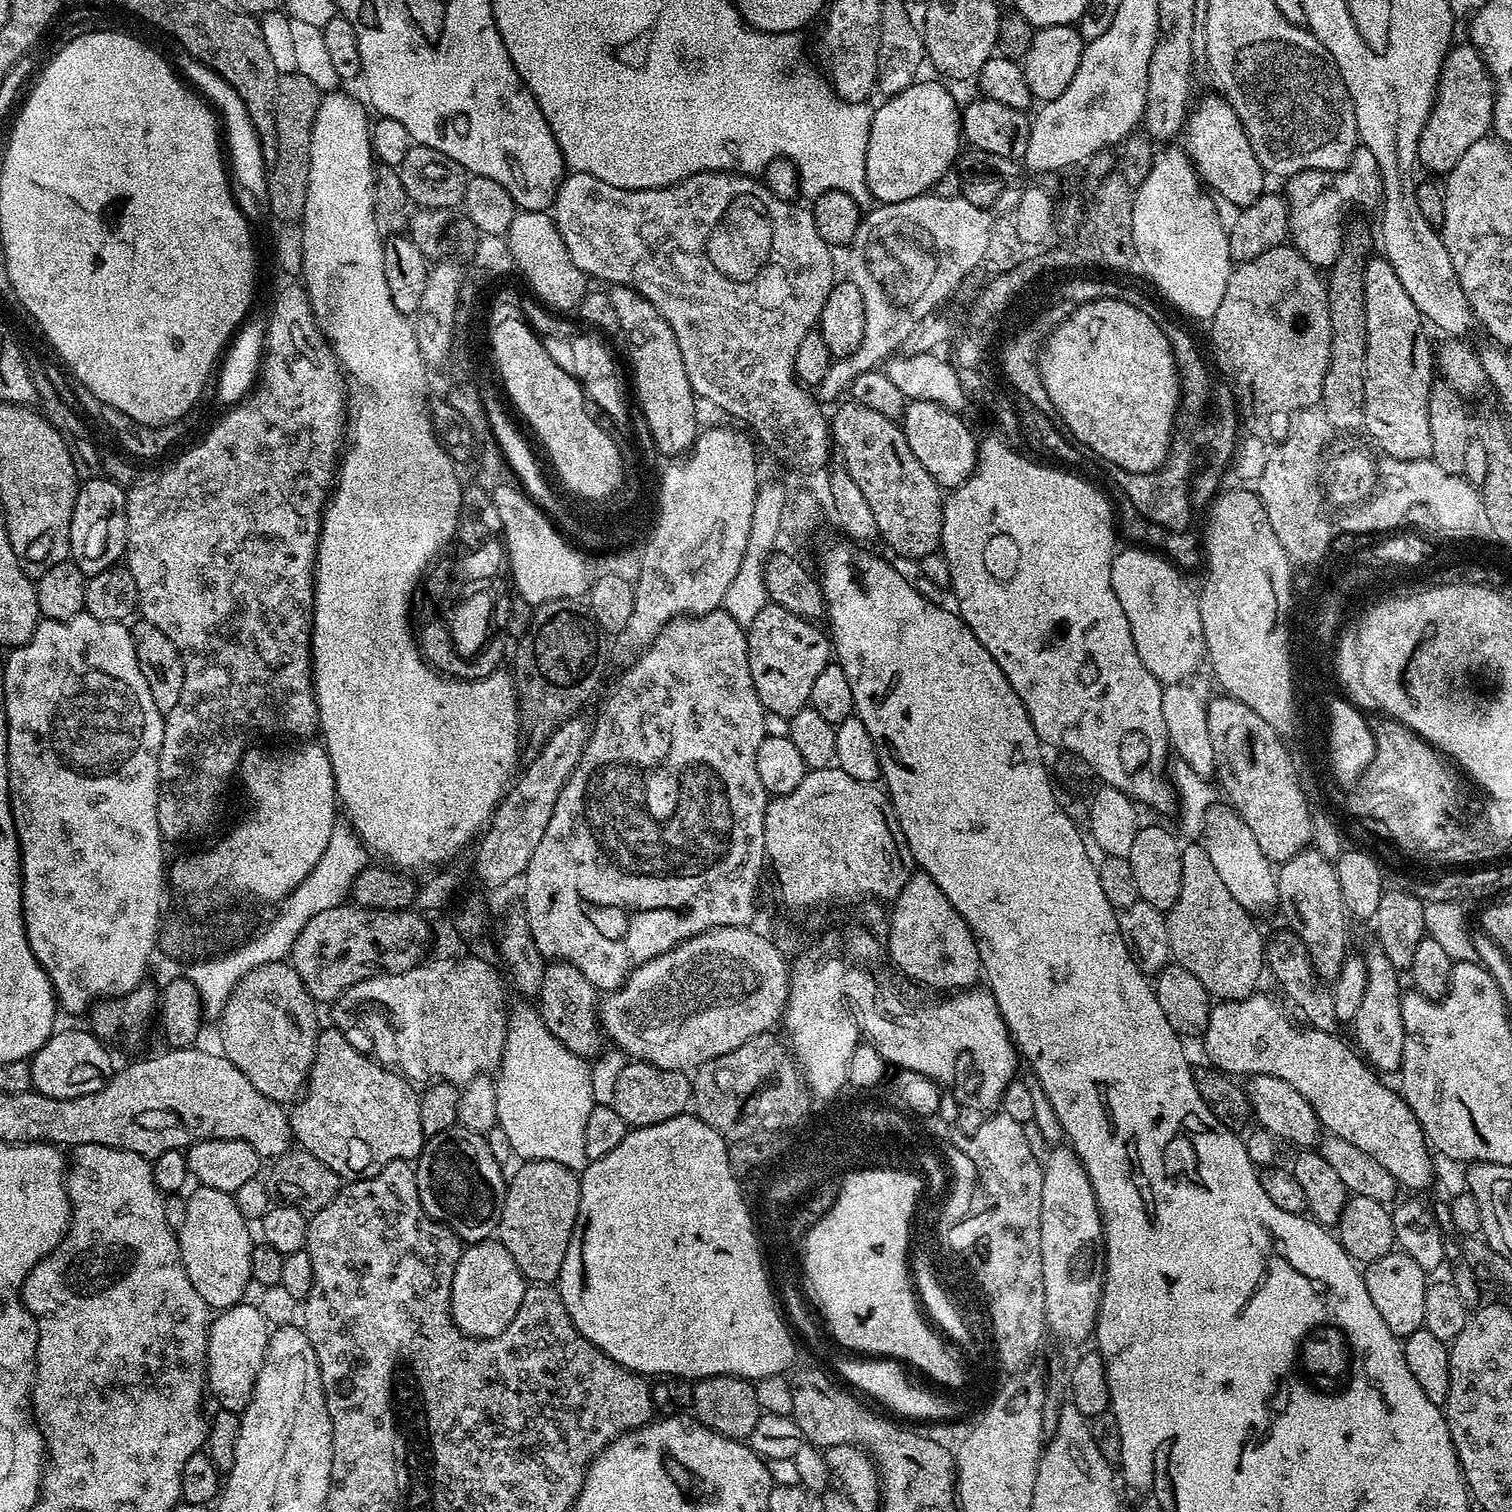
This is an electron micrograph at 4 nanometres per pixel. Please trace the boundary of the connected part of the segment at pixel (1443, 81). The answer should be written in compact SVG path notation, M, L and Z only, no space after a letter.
M1471 42L1459 44L1449 48L1446 54L1436 83L1436 101L1418 138L1417 161L1440 174L1458 166L1458 158L1462 158L1474 142L1485 139L1492 132L1492 111L1496 101L1492 78L1479 50Z

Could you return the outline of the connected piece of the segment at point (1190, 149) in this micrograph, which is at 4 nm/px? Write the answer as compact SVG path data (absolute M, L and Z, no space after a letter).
M1213 94L1206 97L1197 108L1195 105L1187 117L1186 132L1187 128L1187 154L1191 157L1200 180L1221 201L1229 200L1230 203L1236 204L1237 209L1249 208L1255 200L1265 195L1265 170L1246 138L1246 130L1242 130L1242 122L1238 122L1238 114L1234 114L1234 110L1223 96Z

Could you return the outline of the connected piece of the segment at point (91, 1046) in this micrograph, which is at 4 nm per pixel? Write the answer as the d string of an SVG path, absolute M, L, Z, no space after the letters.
M68 1028L65 1032L53 1031L48 1041L31 1057L32 1087L46 1098L78 1098L82 1094L94 1094L94 1090L102 1090L114 1075L112 1068L112 1056L107 1052L105 1041L91 1031L83 1032L80 1028Z

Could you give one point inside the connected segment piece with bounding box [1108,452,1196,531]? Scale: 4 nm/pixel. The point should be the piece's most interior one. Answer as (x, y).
(1163, 496)

